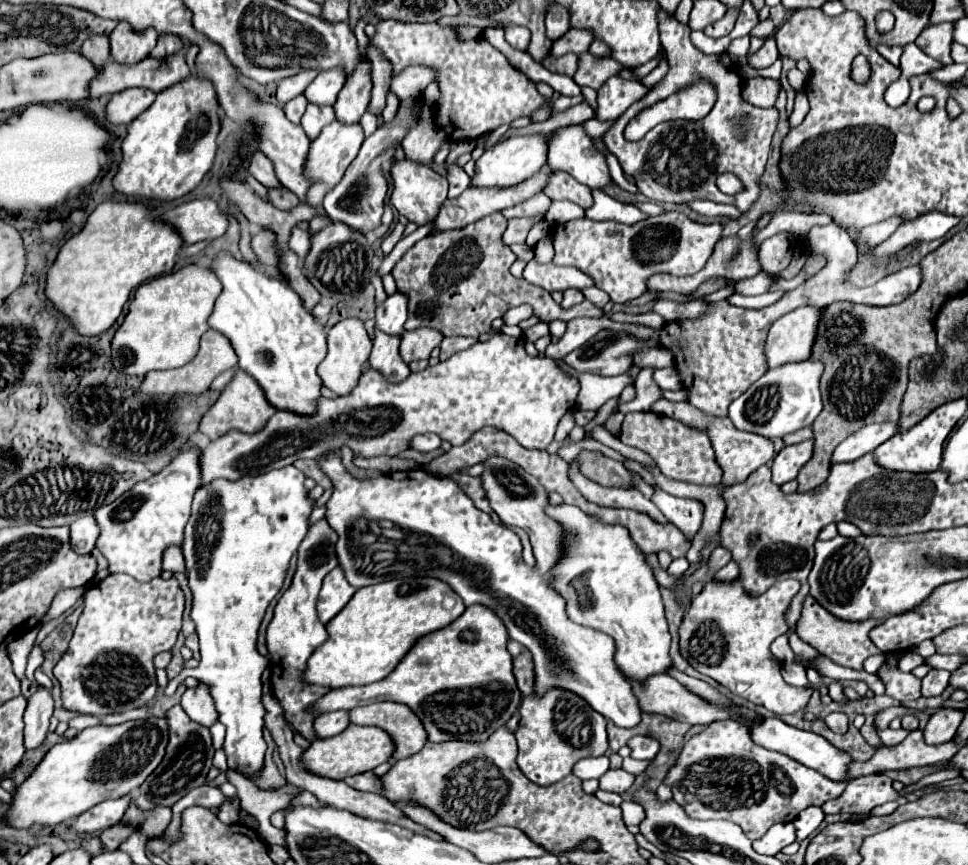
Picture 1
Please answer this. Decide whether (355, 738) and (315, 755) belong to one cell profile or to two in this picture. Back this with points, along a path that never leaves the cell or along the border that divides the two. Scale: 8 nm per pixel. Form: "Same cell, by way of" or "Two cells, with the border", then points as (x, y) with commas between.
Same cell, by way of (333, 743)

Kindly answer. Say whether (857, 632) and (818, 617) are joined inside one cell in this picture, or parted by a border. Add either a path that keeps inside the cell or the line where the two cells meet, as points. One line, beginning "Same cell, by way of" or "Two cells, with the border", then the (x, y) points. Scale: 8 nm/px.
Same cell, by way of (837, 632)

